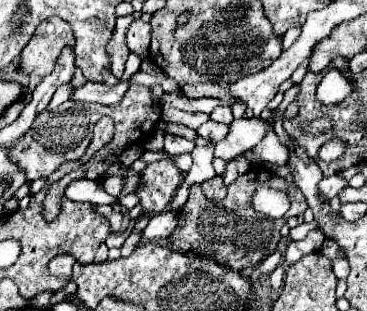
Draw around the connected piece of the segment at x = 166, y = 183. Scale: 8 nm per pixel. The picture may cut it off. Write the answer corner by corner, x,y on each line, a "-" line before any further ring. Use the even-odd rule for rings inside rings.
173,161
149,163
147,169
143,171
143,185
137,189
143,213
155,215
165,211
181,179
183,179
183,173
175,167

